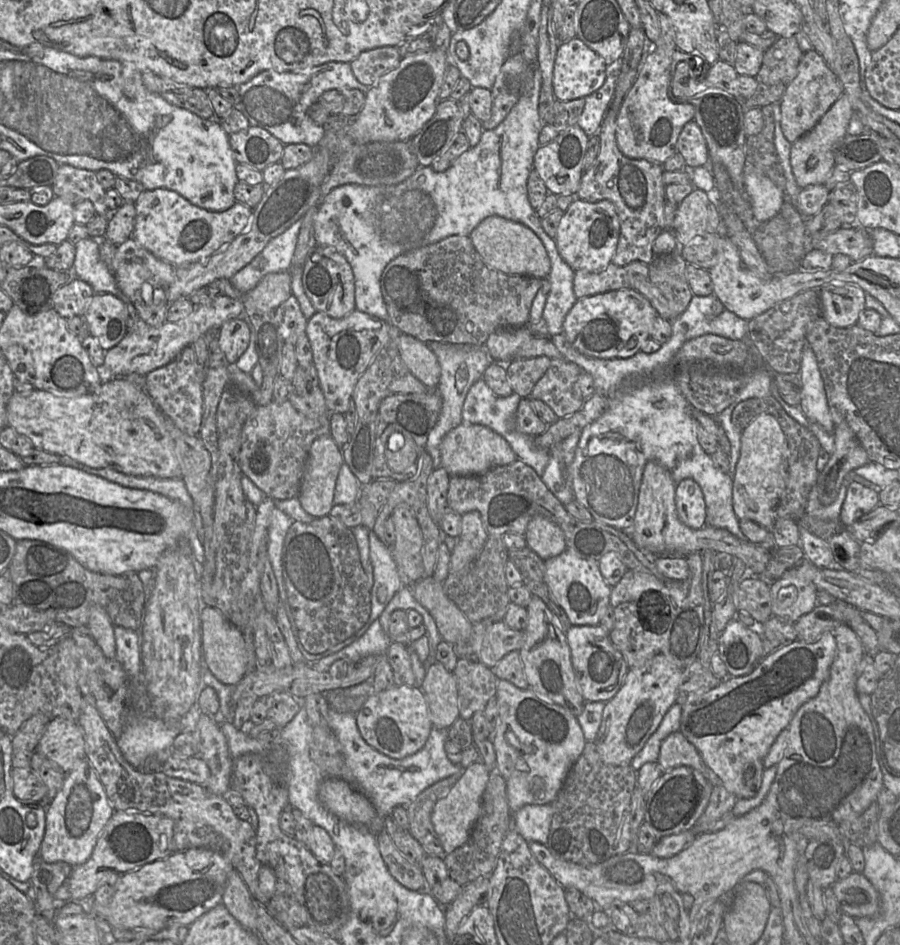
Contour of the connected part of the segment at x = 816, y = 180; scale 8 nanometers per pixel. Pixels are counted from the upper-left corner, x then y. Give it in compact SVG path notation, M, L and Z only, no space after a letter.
M843 93L805 135L791 143L790 164L800 188L810 185L825 185L835 163L835 146L847 135L847 127L854 110L848 96Z

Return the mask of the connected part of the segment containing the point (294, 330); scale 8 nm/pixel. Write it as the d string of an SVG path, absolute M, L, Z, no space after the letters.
M291 295L268 315L280 329L280 334L286 344L295 345L300 337L306 335L308 319L303 315L295 296Z

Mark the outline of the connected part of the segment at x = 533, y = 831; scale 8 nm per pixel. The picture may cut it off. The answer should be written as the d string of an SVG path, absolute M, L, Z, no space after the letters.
M551 804L522 806L512 815L512 827L527 841L546 845L552 821Z

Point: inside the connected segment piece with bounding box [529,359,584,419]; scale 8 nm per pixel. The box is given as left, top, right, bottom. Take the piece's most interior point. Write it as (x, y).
(555, 388)

